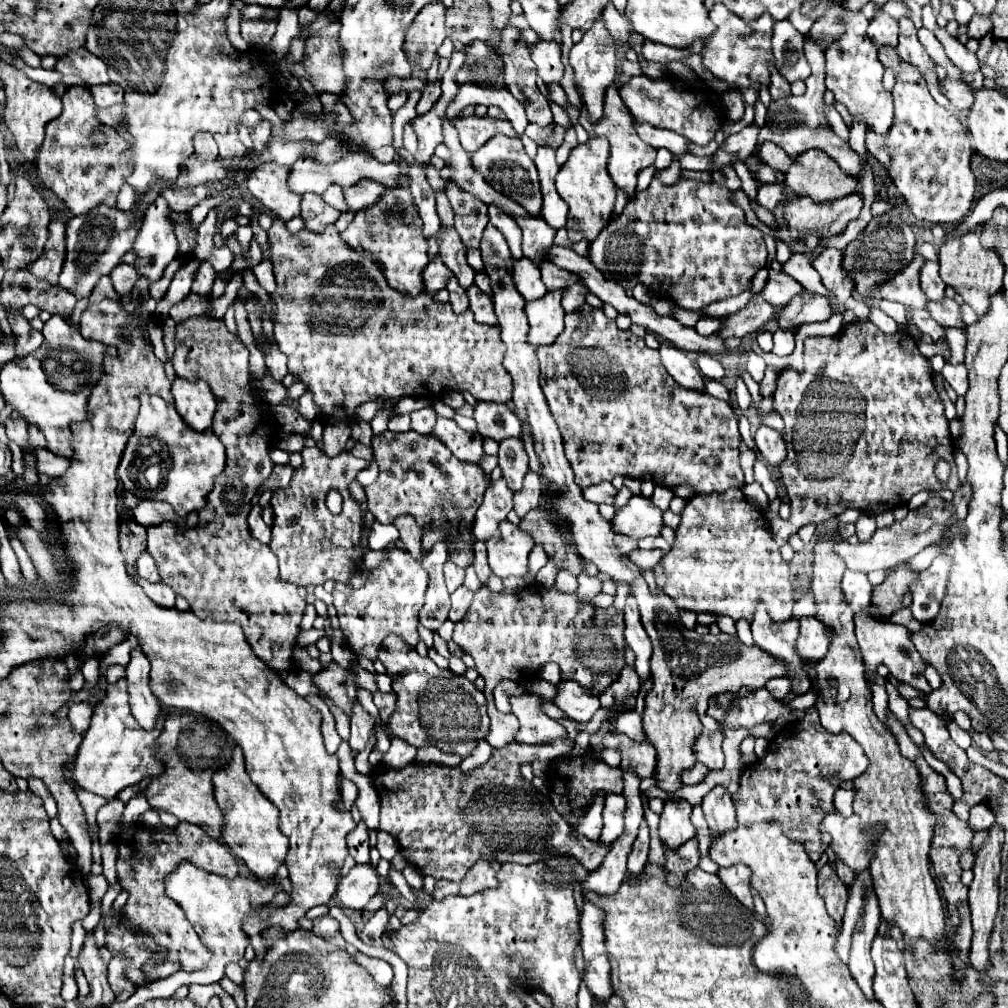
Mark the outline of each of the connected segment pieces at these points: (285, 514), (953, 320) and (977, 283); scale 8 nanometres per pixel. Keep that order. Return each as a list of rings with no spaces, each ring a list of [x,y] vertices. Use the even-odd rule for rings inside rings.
[[[317,446],[303,449],[303,465],[295,469],[287,489],[273,491],[271,505],[275,519],[271,527],[271,551],[279,559],[279,575],[283,581],[299,587],[321,585],[327,579],[349,583],[363,569],[363,511],[361,503],[351,499],[349,481],[353,473],[361,471],[365,461],[343,453],[335,459],[327,459]],[[337,487],[343,495],[343,511],[333,515],[325,507],[325,495]]]
[[[945,299],[943,303],[929,303],[929,313],[931,317],[945,329],[949,327],[957,327],[957,329],[965,329],[967,325],[963,323],[963,315],[961,315],[961,305],[953,299]]]
[[[983,223],[977,225],[973,231],[947,239],[939,249],[941,279],[947,285],[951,285],[965,299],[965,303],[969,303],[979,315],[983,315],[983,311],[987,311],[989,295],[1003,287],[1003,273],[1005,273],[1001,255],[997,251],[985,249],[981,245],[981,233],[983,233]]]

